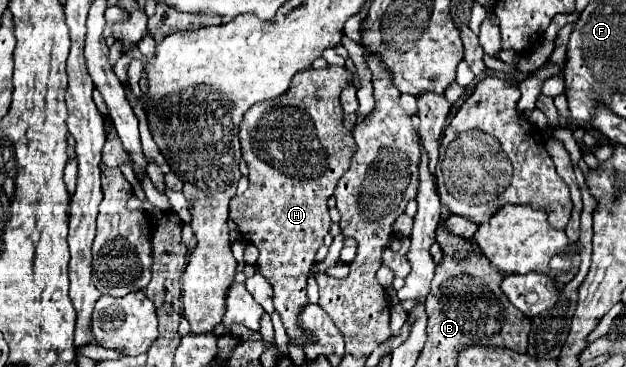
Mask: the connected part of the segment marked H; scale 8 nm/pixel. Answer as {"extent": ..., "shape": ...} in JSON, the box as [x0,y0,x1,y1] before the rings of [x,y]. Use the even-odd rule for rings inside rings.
{"extent":[230,65,356,347],"shape":[[[334,65],[320,71],[300,71],[300,75],[292,79],[292,87],[284,95],[268,99],[264,103],[256,103],[256,107],[252,107],[244,115],[238,131],[242,157],[250,169],[250,187],[244,191],[244,195],[236,195],[230,201],[230,219],[238,225],[242,237],[258,247],[258,267],[274,289],[274,309],[284,323],[290,343],[302,347],[308,343],[308,337],[298,323],[298,315],[308,305],[306,281],[314,263],[314,255],[324,243],[324,237],[328,235],[332,225],[328,215],[328,199],[334,195],[338,179],[348,171],[350,159],[356,153],[356,141],[352,137],[352,131],[348,131],[342,123],[344,111],[340,105],[340,93],[350,85],[352,79],[354,77],[346,67]]]}

